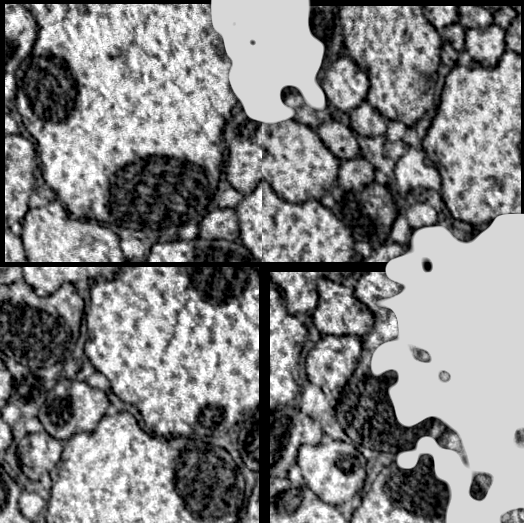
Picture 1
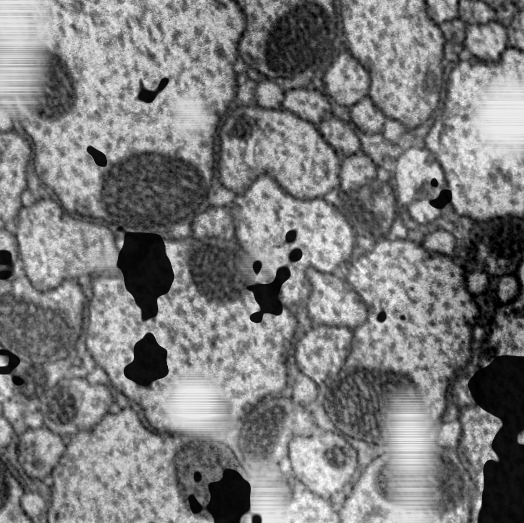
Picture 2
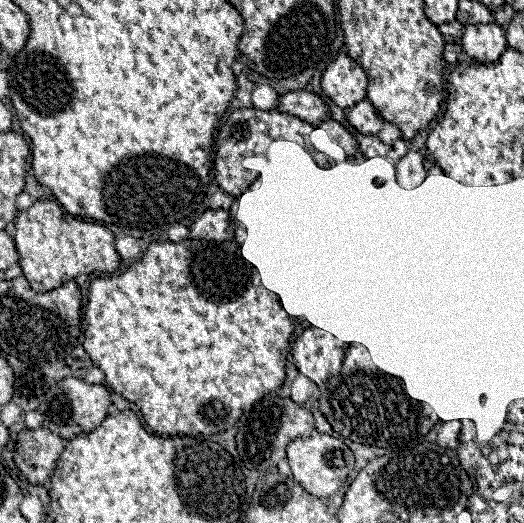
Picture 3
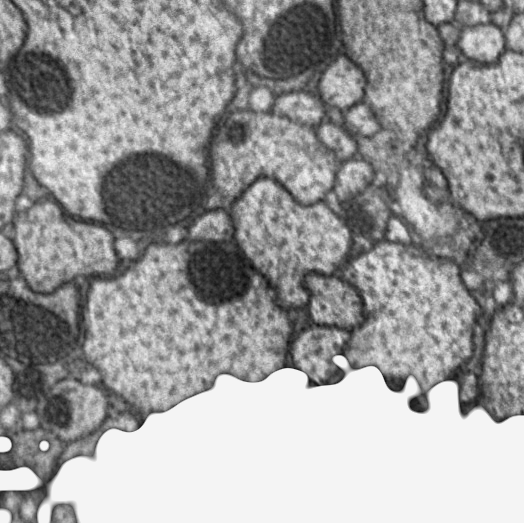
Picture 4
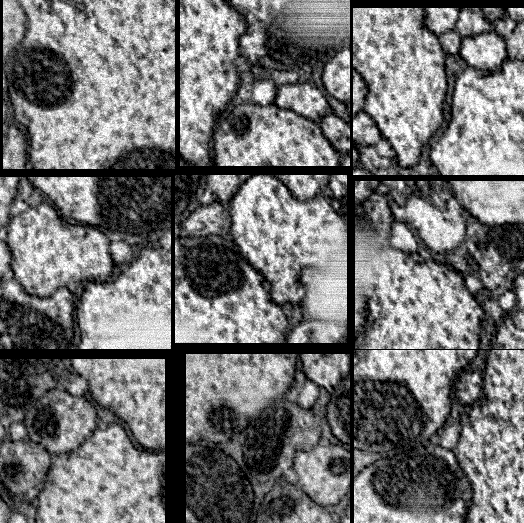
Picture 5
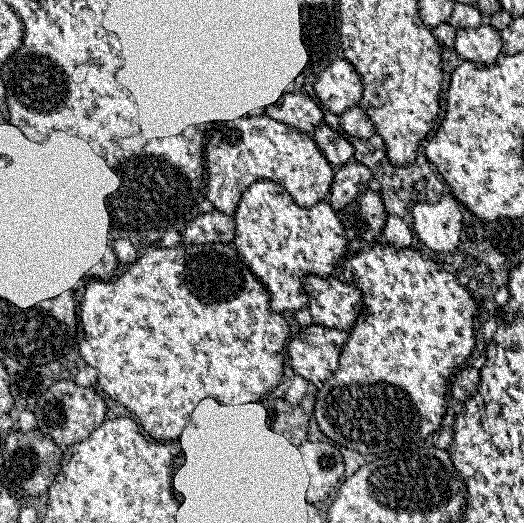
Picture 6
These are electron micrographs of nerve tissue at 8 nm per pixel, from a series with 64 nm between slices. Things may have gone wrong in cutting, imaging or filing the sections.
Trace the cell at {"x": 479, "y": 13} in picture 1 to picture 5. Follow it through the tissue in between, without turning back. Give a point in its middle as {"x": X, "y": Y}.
{"x": 472, "y": 23}

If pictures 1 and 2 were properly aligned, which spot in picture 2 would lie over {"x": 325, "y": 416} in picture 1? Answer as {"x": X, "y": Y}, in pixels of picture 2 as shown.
{"x": 317, "y": 406}

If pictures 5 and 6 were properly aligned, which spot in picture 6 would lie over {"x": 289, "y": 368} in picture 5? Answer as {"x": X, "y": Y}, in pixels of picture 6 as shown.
{"x": 278, "y": 363}

